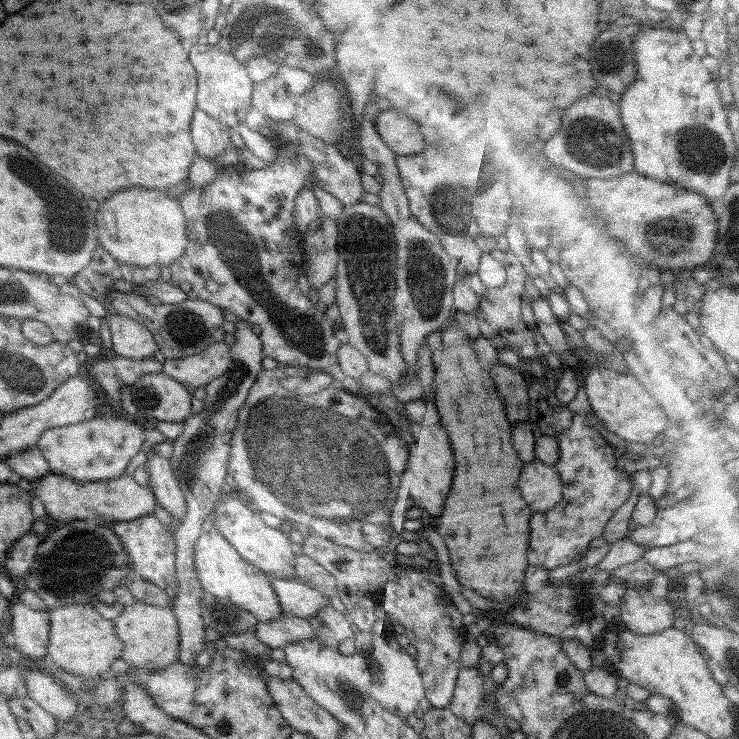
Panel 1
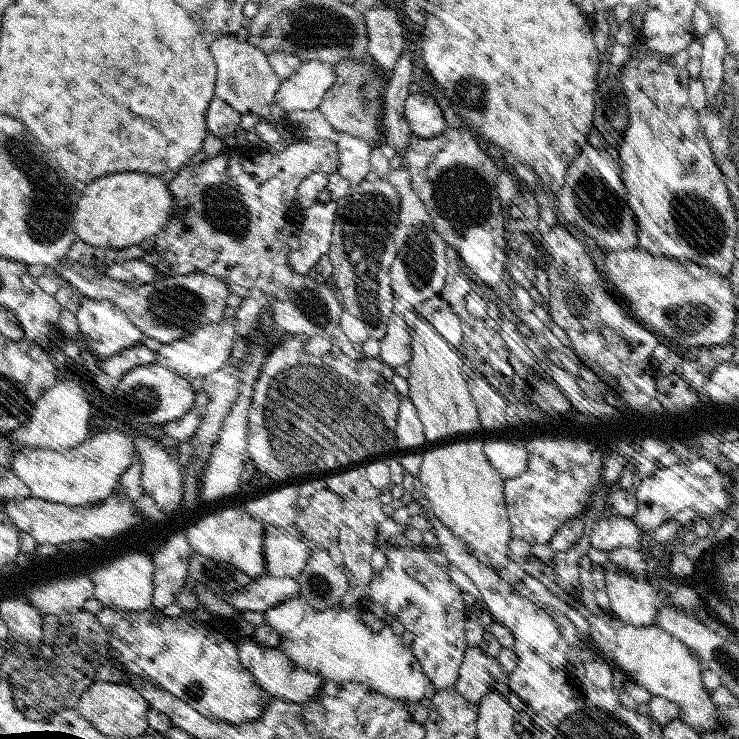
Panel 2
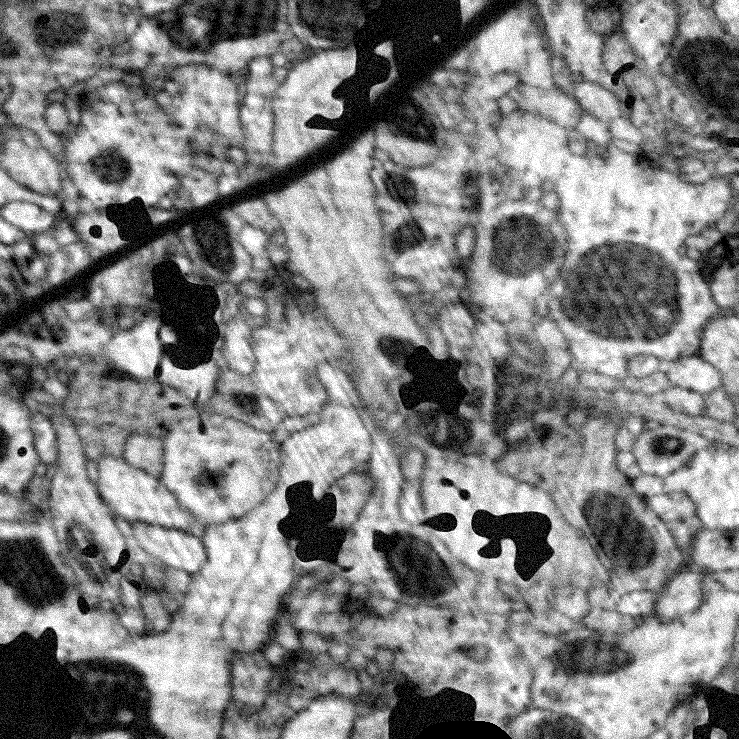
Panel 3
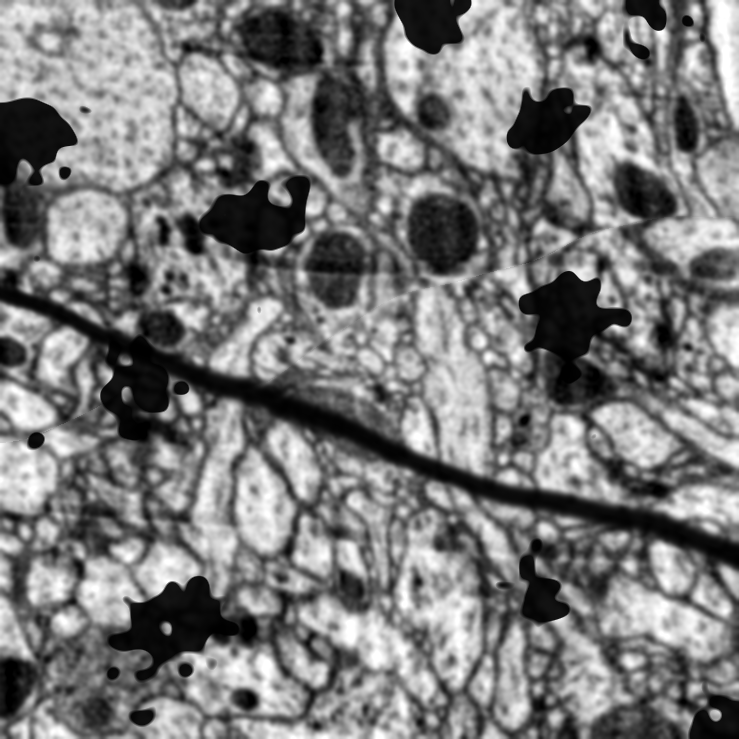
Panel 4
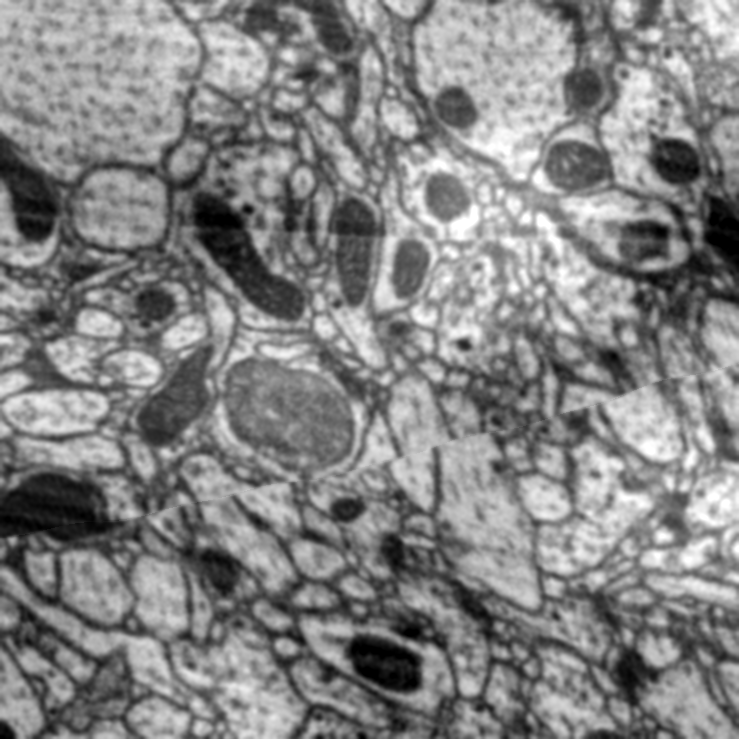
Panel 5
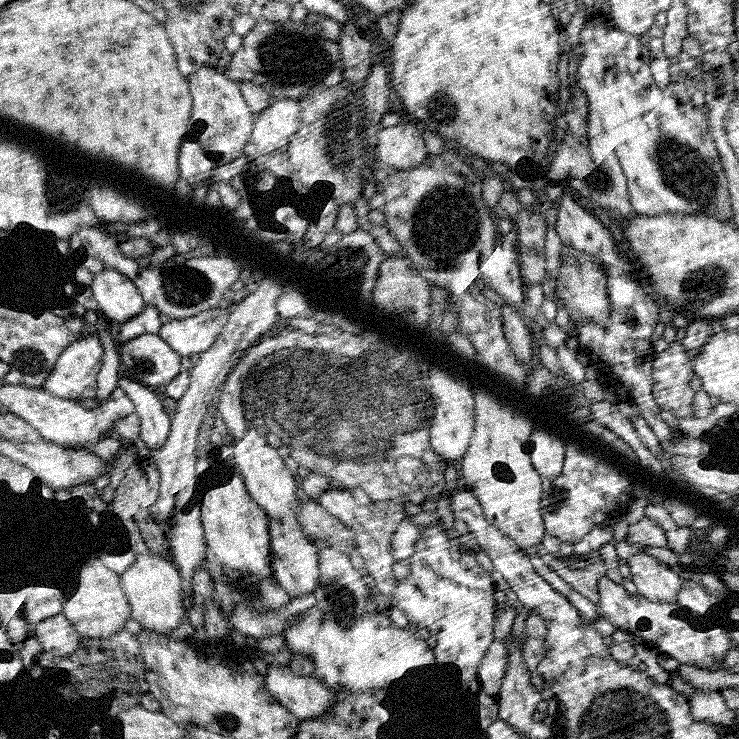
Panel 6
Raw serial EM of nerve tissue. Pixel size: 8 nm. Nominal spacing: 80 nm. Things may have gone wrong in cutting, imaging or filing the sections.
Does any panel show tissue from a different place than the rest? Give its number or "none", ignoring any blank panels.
3

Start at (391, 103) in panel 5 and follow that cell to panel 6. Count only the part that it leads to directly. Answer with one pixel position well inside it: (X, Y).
(400, 146)

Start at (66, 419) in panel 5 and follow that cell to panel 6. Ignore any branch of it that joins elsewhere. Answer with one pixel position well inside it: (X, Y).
(61, 420)

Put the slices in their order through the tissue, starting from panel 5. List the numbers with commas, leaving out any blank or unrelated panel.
5, 1, 2, 6, 4

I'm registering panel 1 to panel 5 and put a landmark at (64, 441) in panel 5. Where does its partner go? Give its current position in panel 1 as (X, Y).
(104, 488)

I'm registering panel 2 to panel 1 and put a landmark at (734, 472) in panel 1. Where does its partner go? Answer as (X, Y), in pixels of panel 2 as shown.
(719, 456)

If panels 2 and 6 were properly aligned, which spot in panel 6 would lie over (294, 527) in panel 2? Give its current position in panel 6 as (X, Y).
(303, 526)

